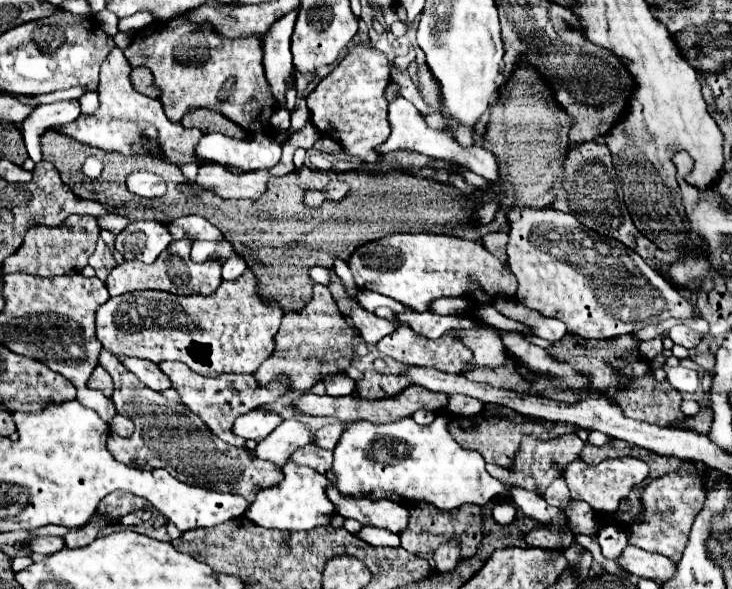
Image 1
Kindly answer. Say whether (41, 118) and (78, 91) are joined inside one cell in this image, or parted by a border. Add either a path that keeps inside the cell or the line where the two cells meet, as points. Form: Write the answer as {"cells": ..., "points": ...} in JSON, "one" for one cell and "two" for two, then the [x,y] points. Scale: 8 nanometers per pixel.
{"cells":"two","points":[[37,107],[38,105],[48,105],[48,103],[55,103],[56,101],[79,99]]}

